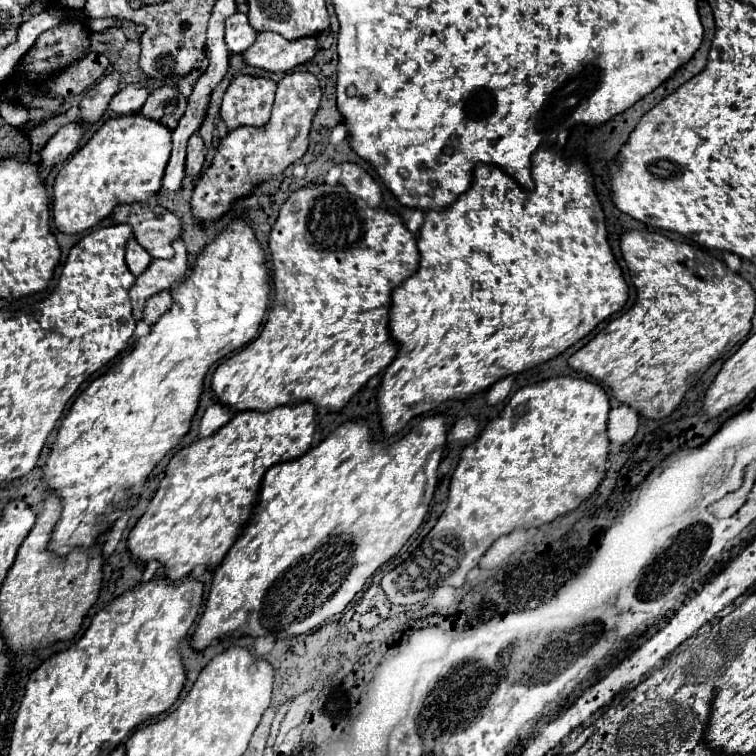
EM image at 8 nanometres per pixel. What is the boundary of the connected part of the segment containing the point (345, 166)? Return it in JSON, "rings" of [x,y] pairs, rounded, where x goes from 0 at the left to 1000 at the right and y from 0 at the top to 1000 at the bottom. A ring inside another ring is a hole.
{"rings":[[[454,214],[451,225],[454,225],[454,230],[448,235],[448,243],[459,246],[459,251],[464,251],[464,257],[480,262],[488,272],[501,272],[504,249],[483,222],[478,222],[470,214]]]}

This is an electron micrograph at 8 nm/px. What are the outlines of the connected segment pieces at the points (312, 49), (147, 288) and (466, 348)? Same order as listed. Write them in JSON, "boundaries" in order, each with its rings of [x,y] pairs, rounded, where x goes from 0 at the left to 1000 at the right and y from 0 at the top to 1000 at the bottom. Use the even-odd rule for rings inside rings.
{"boundaries":[[[[345,42],[337,58],[321,69],[321,77],[332,87],[343,87],[356,95],[382,95],[396,85],[409,82],[419,69],[419,50],[403,48],[393,53],[377,53],[364,42]]],[[[242,317],[231,320],[231,339],[226,343],[202,343],[200,352],[181,365],[179,376],[171,381],[171,394],[179,407],[179,413],[187,413],[194,394],[213,386],[224,384],[226,376],[239,373],[247,365],[247,331]]],[[[713,193],[713,198],[702,209],[705,222],[702,233],[708,241],[705,251],[694,251],[689,243],[684,243],[676,233],[671,233],[668,225],[663,225],[655,217],[639,217],[634,214],[628,220],[626,230],[626,243],[623,249],[610,257],[597,272],[586,278],[567,278],[562,283],[562,294],[554,304],[552,312],[552,328],[557,333],[557,347],[554,354],[546,365],[541,365],[530,378],[520,384],[520,397],[517,397],[517,442],[522,452],[528,455],[528,468],[512,487],[504,513],[501,513],[501,548],[504,548],[504,563],[507,569],[517,577],[528,571],[546,550],[554,550],[560,545],[567,545],[570,540],[581,537],[583,532],[594,526],[610,526],[620,524],[631,516],[647,513],[655,508],[660,500],[697,489],[708,481],[716,481],[745,463],[750,463],[755,455],[776,444],[790,429],[803,423],[808,415],[819,413],[827,399],[829,399],[829,376],[821,365],[821,354],[813,347],[813,339],[808,333],[808,325],[803,320],[803,302],[800,302],[800,283],[795,275],[795,267],[787,254],[784,233],[776,220],[776,214],[769,206],[761,206],[758,212],[747,212],[731,193]]]]}

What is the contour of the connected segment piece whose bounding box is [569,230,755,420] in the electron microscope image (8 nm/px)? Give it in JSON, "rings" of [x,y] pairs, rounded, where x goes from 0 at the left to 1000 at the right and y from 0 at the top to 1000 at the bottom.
{"rings":[[[835,304],[821,312],[821,333],[843,384],[843,399],[824,418],[803,426],[798,437],[763,463],[753,474],[753,484],[776,495],[787,505],[806,511],[816,532],[837,537],[853,553],[882,553],[927,495],[948,474],[964,468],[993,439],[999,389],[988,370],[967,360],[935,331],[909,320],[893,320],[866,307]]]}

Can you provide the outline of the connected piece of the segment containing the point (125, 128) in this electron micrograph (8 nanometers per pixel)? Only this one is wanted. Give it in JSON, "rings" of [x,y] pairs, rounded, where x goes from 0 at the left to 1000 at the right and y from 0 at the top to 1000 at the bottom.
{"rings":[[[168,151],[144,156],[120,185],[97,204],[73,235],[70,246],[70,291],[81,307],[99,310],[134,294],[155,270],[194,267],[213,251],[213,238],[226,204],[226,172],[189,151]]]}

